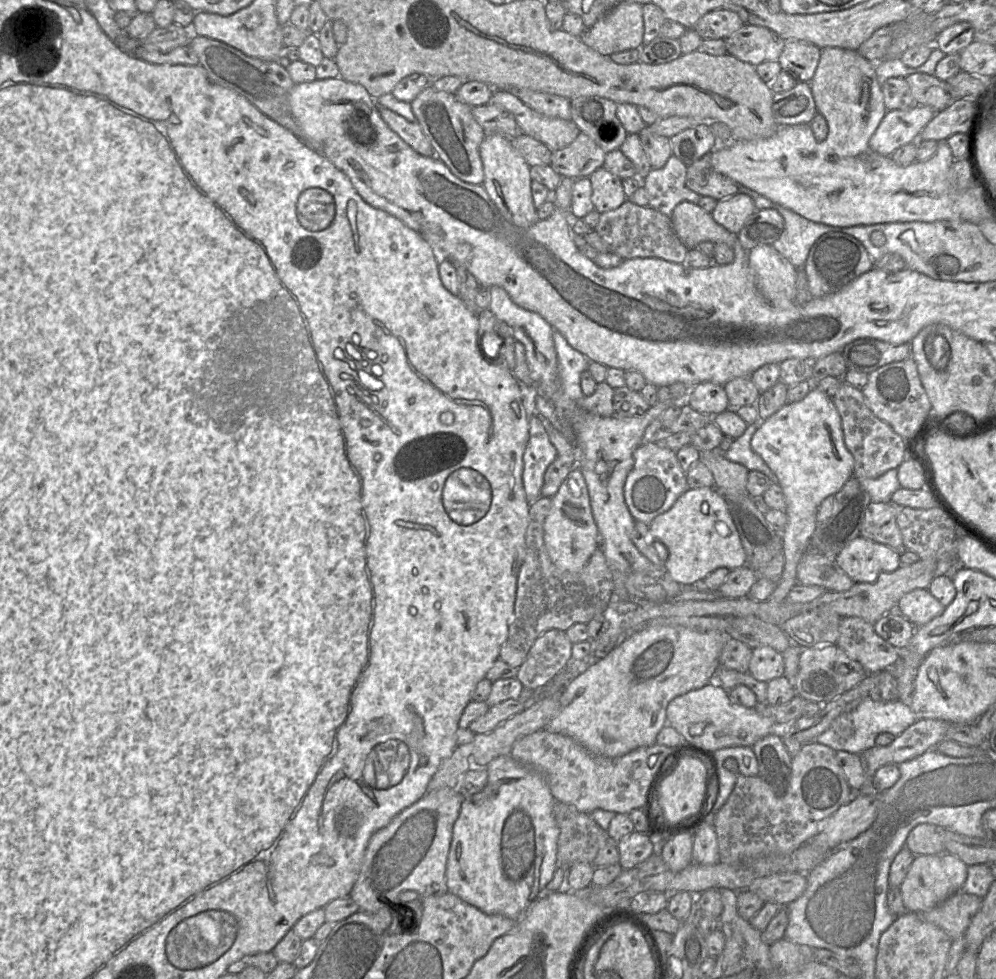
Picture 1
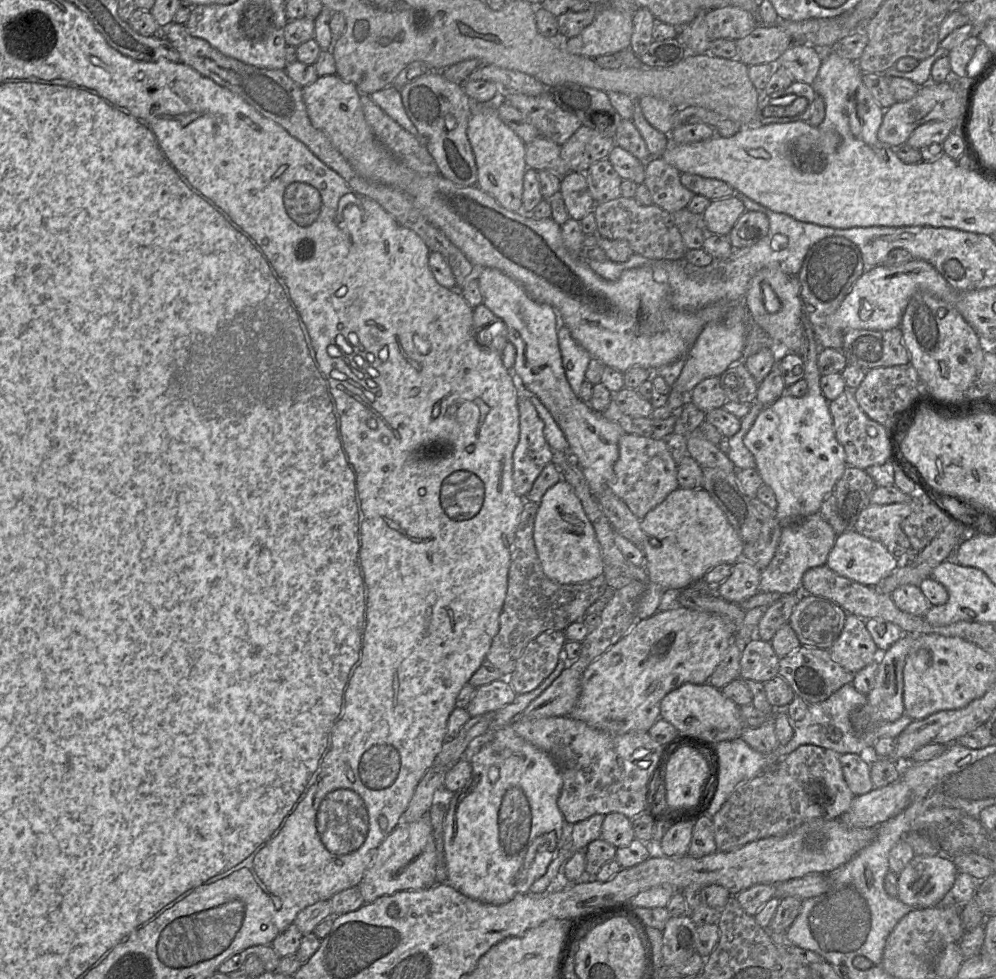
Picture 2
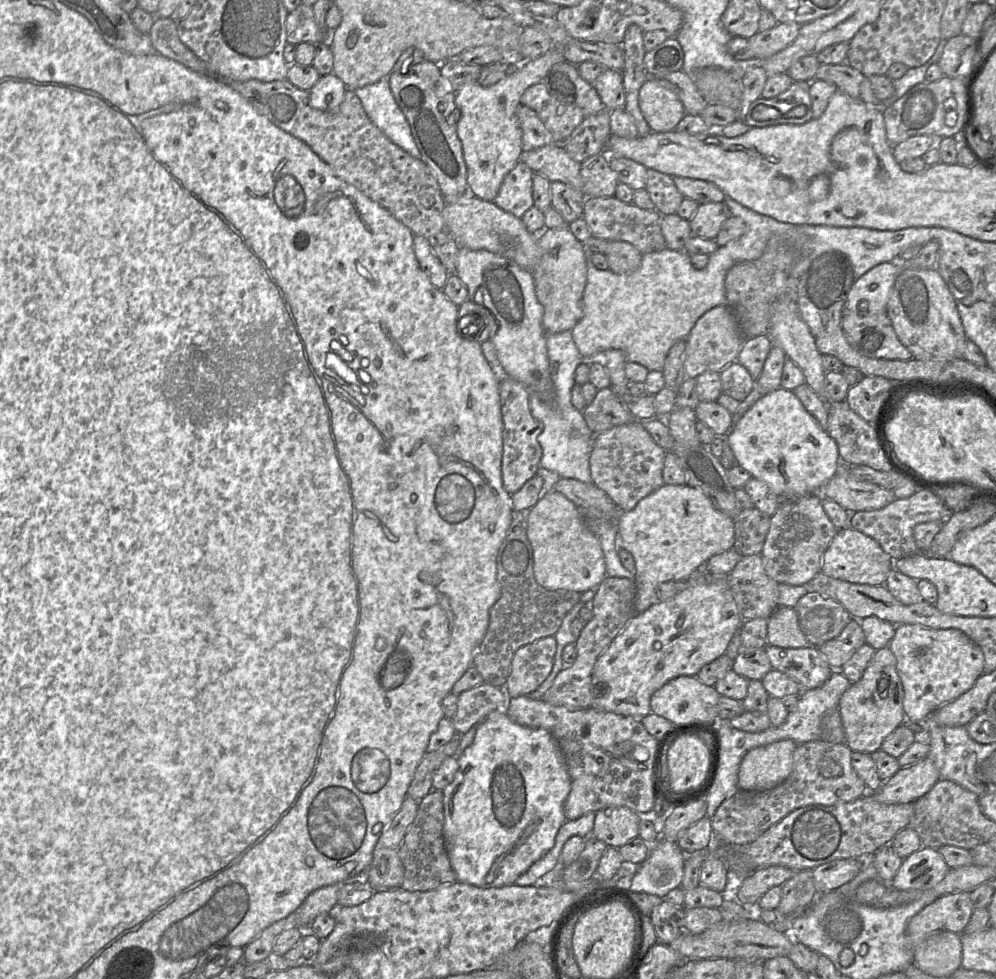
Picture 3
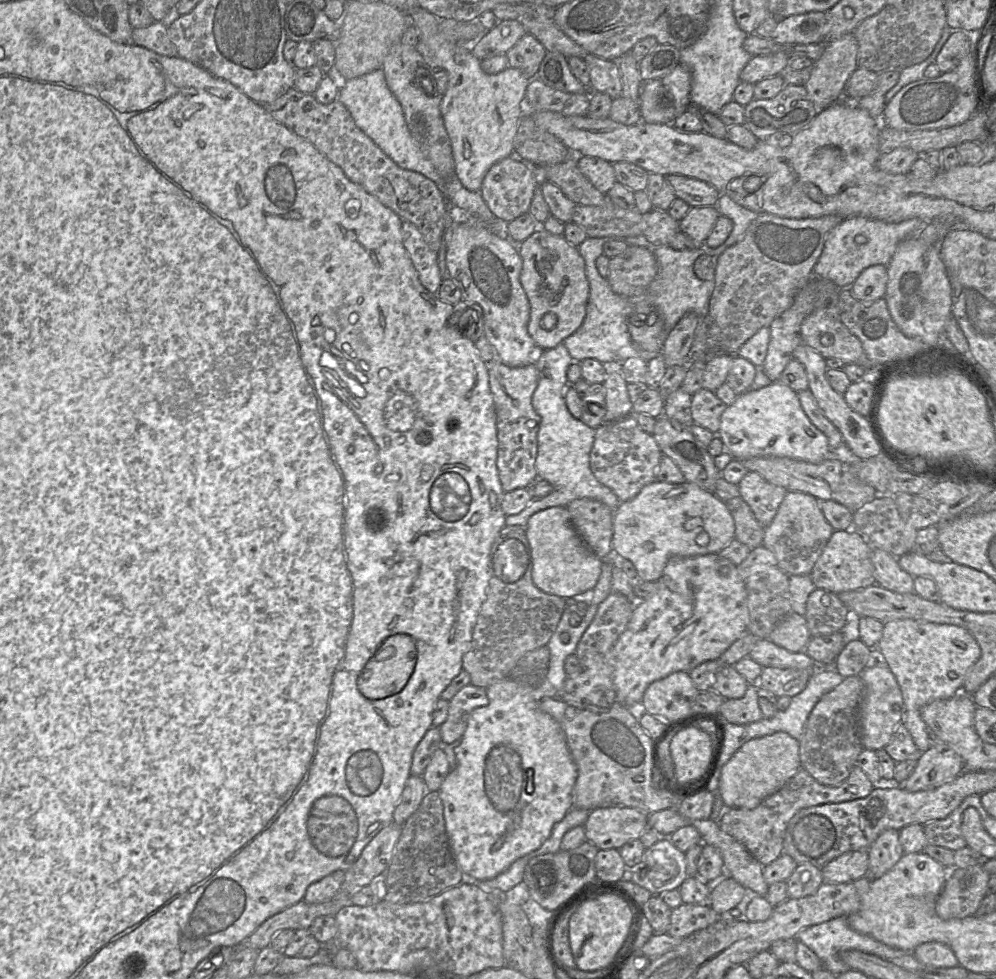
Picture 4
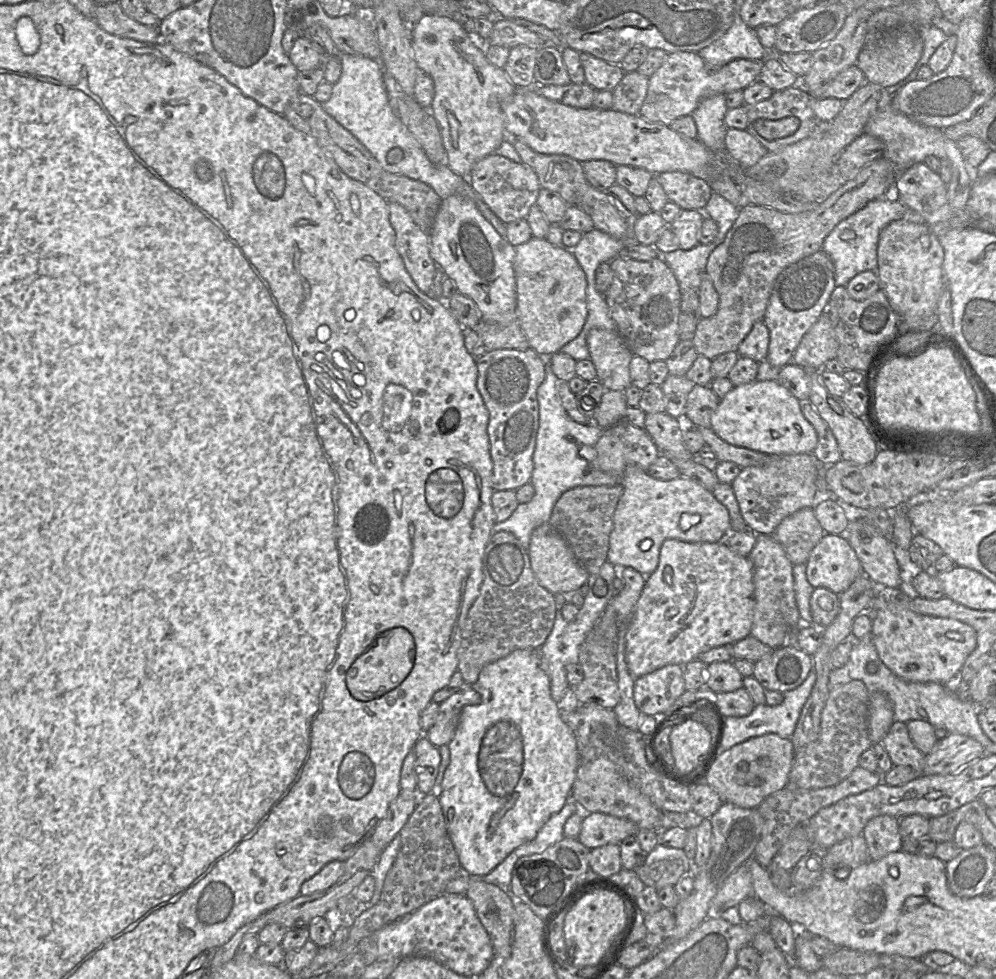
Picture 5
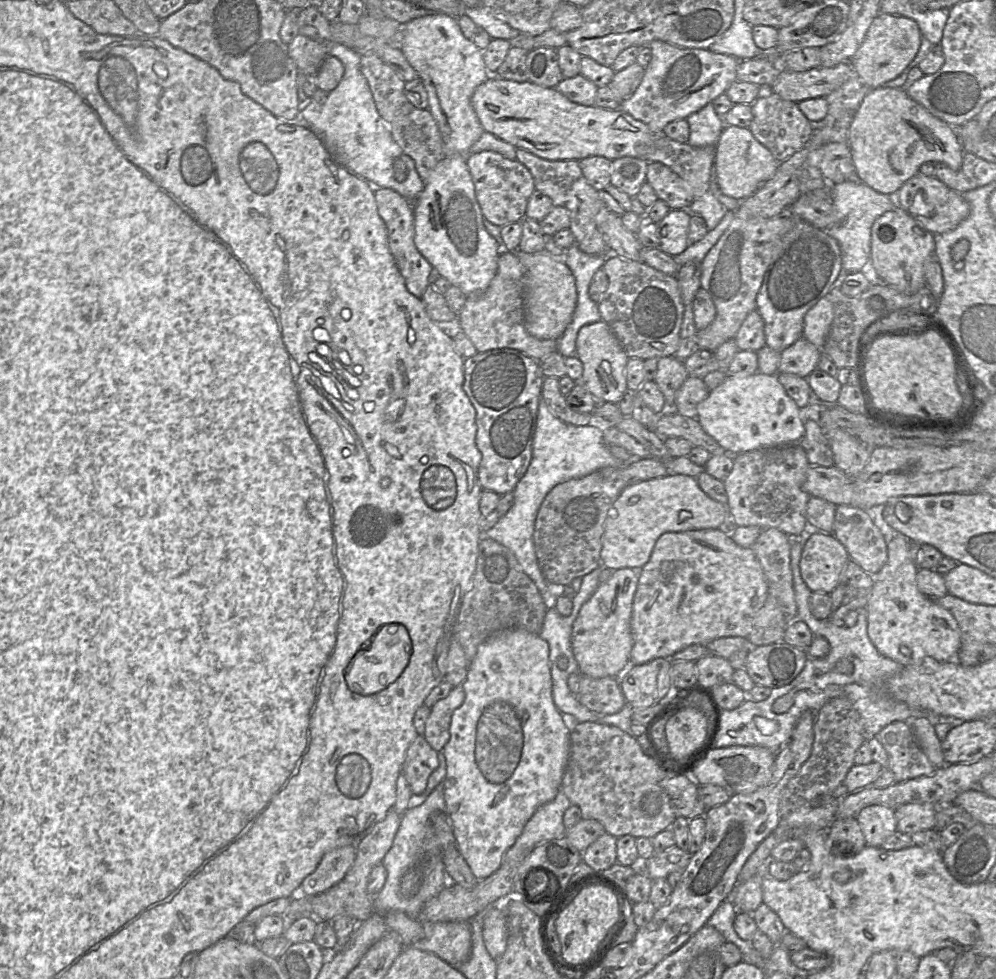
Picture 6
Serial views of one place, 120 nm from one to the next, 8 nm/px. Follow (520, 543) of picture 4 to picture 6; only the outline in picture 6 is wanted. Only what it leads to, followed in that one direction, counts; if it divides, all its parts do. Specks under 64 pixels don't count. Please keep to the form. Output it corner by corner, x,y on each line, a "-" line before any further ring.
486,538
479,543
472,587
463,597
454,625
454,637
469,664
479,645
500,631
521,629
539,635
547,610
542,594
523,571
513,552
497,541

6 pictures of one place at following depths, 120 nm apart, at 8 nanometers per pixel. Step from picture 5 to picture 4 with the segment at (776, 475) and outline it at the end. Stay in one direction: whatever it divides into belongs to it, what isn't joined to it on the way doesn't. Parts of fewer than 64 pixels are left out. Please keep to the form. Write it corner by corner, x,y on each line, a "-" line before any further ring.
747,471
737,486
740,497
749,505
755,518
763,527
772,522
788,492
753,471

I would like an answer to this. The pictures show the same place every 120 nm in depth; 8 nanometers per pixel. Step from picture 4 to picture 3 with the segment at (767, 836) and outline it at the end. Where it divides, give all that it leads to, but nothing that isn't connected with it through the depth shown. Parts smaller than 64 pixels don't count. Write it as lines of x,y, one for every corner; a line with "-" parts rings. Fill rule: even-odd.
821,740
809,741
799,744
793,754
793,768
788,778
780,785
766,791
746,791
738,789
730,798
726,799
716,810
711,819
714,831
714,841
723,844
748,844
755,841
772,825
778,823
792,811
807,805
831,806
838,803
854,801
867,793
864,781
859,777
851,764
852,751
846,743
833,744
-
825,758
831,758
842,768
842,774
838,777
826,778
818,770
818,764

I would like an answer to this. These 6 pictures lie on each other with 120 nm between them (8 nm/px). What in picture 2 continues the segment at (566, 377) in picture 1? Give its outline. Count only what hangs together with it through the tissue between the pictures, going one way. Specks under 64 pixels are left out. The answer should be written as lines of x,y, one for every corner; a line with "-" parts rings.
557,314
557,338
566,379
574,394
579,397
585,379
590,354
571,336
568,328

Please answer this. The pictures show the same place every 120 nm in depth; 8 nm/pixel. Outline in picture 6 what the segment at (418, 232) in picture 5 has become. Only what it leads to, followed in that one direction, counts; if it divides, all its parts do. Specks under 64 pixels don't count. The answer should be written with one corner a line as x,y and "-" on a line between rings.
375,188
374,196
379,216
386,225
388,246
402,275
407,290
421,298
428,284
433,282
434,268
421,255
414,243
414,215
411,201
389,188

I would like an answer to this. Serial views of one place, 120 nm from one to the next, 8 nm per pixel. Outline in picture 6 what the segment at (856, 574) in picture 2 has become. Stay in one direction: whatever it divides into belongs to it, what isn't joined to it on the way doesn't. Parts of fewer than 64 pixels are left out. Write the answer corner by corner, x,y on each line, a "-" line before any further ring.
815,532
803,547
801,577
812,592
830,594
849,560
847,550
832,533

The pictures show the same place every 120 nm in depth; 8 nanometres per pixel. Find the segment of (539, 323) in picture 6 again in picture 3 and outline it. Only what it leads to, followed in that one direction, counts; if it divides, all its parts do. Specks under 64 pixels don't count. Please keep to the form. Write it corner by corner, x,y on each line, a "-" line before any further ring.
568,227
544,229
536,236
539,261
530,271
537,300
543,307
542,325
546,334
571,331
583,316
583,293
587,268
585,248

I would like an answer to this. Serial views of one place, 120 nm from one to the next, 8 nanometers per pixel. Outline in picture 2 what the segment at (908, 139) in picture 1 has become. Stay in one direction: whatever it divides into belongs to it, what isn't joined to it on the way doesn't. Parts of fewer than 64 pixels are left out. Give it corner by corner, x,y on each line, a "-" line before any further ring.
947,82
931,83
921,87
908,101
896,102
884,110
883,121
878,129
878,139
882,143
897,147
907,142
912,132
929,121
959,120
964,109
964,96

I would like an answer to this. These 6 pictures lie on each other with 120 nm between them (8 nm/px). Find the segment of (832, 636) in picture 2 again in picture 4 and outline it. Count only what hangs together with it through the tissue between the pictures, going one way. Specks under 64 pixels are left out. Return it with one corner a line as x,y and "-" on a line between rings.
816,587
809,595
804,617
811,636
828,635
851,627
849,609
837,594
822,588

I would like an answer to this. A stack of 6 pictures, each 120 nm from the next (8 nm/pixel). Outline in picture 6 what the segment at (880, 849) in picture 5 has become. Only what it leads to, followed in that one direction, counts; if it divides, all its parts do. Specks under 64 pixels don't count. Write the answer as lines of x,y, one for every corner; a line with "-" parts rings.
870,805
857,815
867,846
881,847
882,843
897,830
893,809
882,805

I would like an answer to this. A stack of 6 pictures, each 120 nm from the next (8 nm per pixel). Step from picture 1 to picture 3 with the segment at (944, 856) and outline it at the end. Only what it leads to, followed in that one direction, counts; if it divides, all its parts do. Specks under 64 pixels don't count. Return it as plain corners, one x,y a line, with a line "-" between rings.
922,846
903,859
890,885
900,891
928,890
941,882
949,870
937,849

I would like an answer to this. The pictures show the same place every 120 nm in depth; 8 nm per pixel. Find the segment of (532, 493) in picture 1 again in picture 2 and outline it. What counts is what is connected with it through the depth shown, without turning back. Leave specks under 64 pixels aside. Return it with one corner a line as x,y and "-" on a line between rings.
522,388
518,410
519,441
513,452
513,483
515,492
524,497
543,468
552,461
554,451
544,437
543,421

